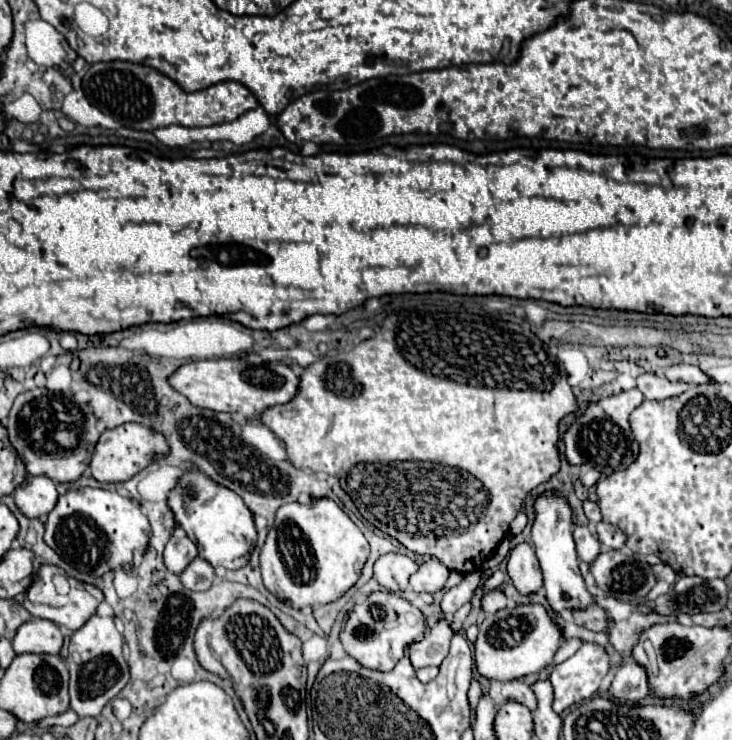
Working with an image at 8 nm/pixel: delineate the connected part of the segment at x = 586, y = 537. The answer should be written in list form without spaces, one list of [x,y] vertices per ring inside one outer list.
[[[575,526],[573,538],[575,538],[575,546],[577,546],[577,556],[583,562],[591,564],[601,552],[601,542],[599,542],[597,534],[591,532],[587,526]]]

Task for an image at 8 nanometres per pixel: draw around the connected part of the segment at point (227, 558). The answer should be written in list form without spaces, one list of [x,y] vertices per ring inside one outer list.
[[[189,470],[171,490],[169,506],[175,514],[177,524],[197,544],[199,556],[203,560],[227,570],[243,568],[249,562],[251,550],[257,542],[257,530],[251,510],[235,492],[211,482],[211,478],[203,478],[203,474],[199,474],[197,470]]]

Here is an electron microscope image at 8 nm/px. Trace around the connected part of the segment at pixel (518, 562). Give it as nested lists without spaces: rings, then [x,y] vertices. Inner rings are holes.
[[[519,544],[511,550],[507,572],[513,582],[513,586],[519,590],[519,594],[529,596],[543,588],[543,574],[539,560],[535,558],[535,552],[529,544]]]

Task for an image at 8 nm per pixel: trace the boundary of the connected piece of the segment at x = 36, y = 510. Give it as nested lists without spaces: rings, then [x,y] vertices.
[[[47,476],[27,478],[21,486],[15,488],[15,502],[27,518],[47,516],[55,508],[57,498],[59,494],[55,482]]]

